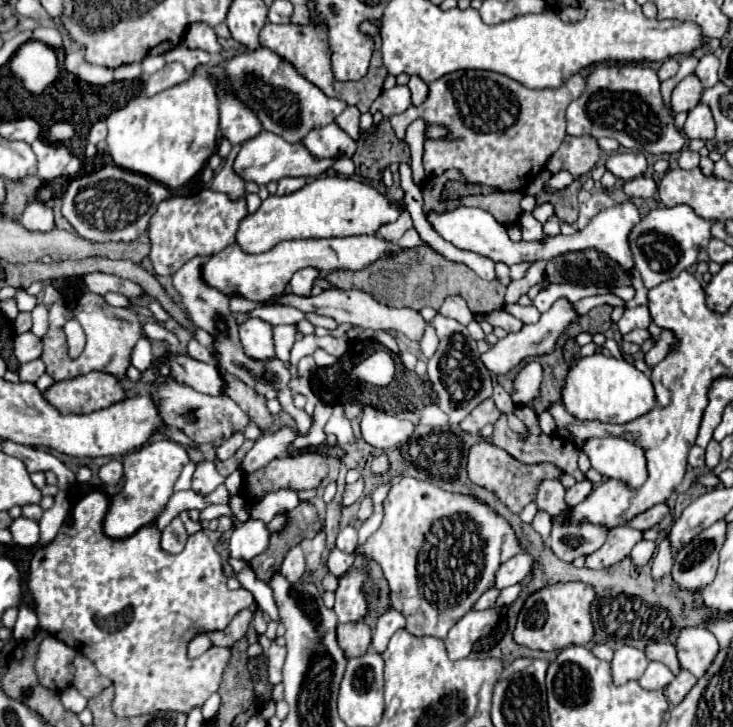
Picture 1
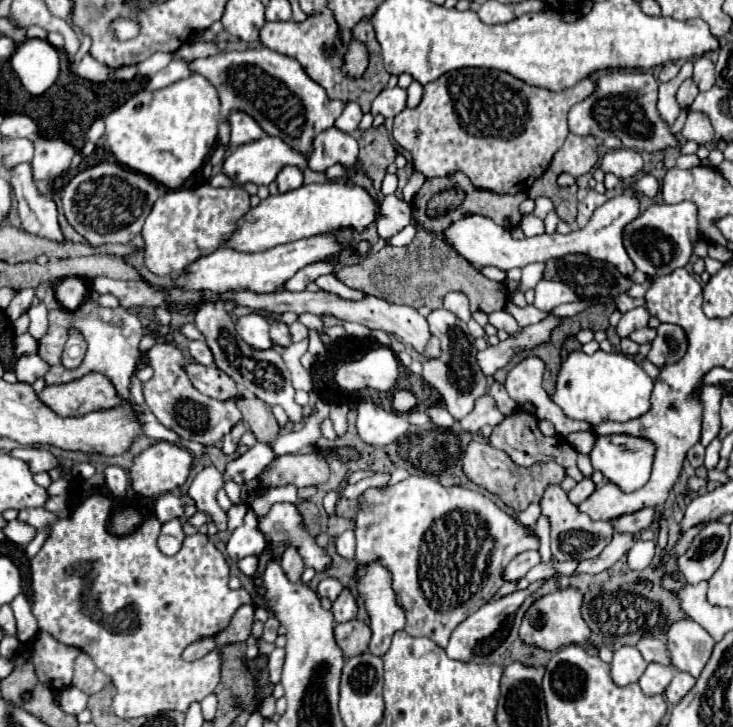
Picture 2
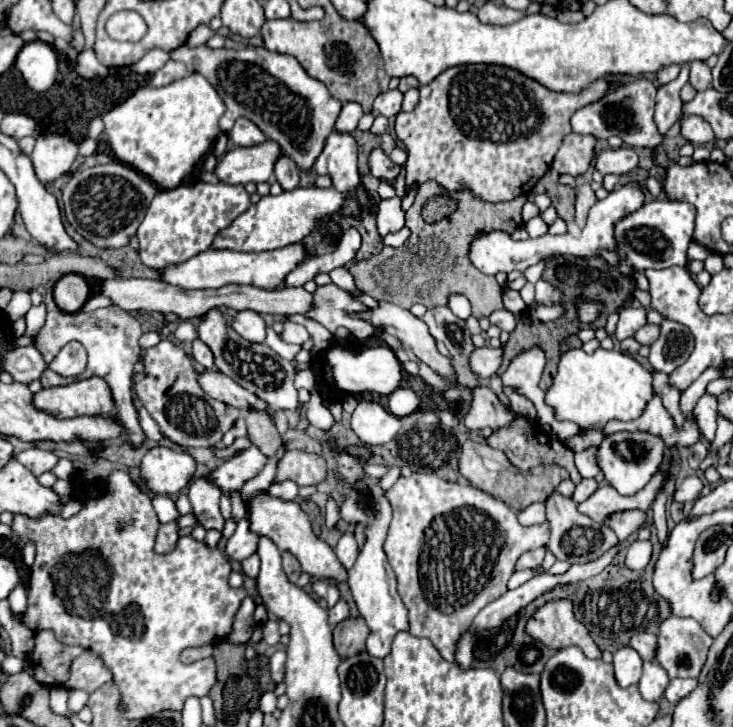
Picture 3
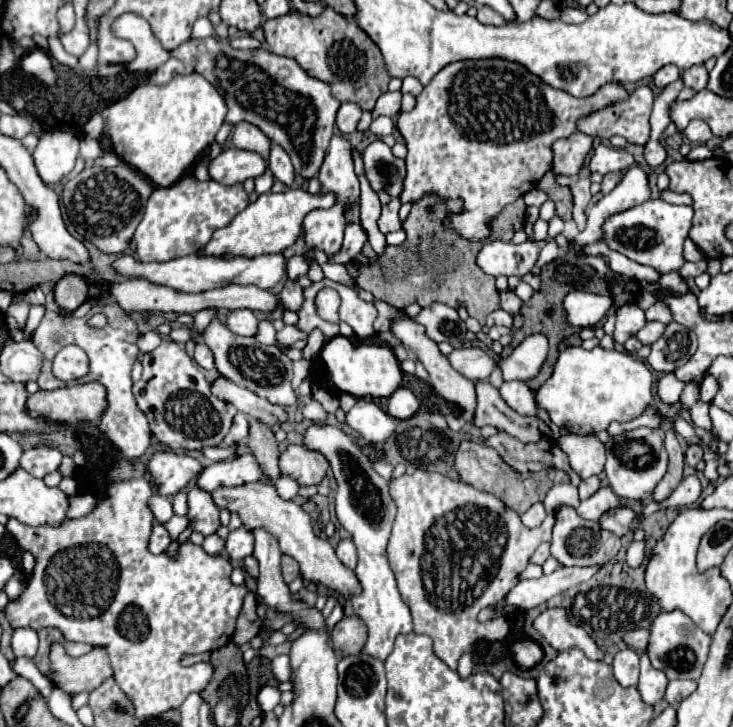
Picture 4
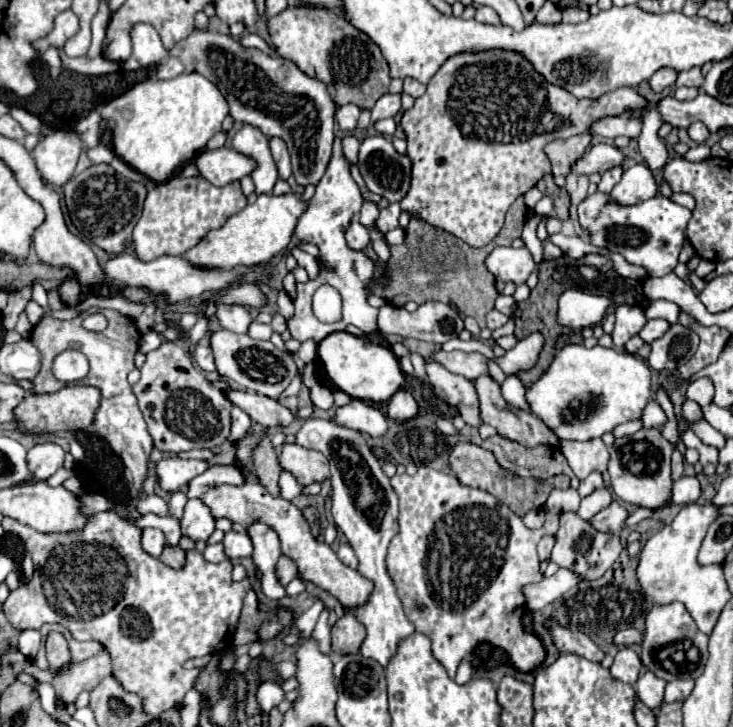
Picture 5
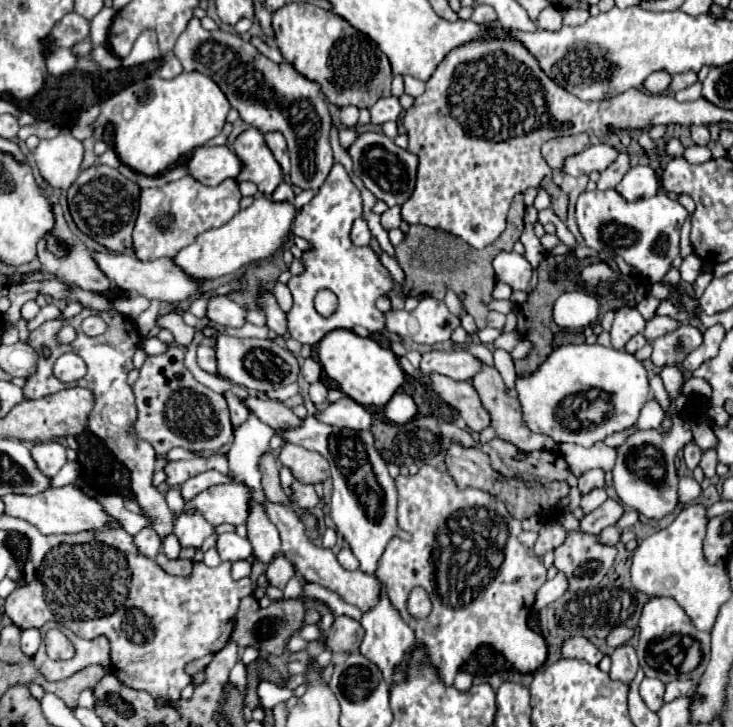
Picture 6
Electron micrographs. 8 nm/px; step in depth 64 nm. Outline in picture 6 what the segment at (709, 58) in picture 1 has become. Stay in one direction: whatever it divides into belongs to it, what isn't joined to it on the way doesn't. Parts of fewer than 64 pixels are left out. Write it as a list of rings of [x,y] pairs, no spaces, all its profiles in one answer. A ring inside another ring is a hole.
[[[694,72],[676,74],[676,76],[672,76],[672,84],[670,84],[670,88],[672,88],[674,92],[678,92],[678,90],[684,90],[684,88],[692,86],[696,80],[698,80],[698,78],[696,78],[696,74],[694,74]]]

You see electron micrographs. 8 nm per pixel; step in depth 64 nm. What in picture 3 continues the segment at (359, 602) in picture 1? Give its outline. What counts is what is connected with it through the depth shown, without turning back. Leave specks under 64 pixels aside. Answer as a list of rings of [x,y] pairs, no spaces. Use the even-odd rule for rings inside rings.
[[[338,600],[338,604],[328,610],[328,622],[330,622],[332,626],[336,626],[336,624],[342,622],[344,618],[348,618],[348,604],[346,604],[344,600]]]

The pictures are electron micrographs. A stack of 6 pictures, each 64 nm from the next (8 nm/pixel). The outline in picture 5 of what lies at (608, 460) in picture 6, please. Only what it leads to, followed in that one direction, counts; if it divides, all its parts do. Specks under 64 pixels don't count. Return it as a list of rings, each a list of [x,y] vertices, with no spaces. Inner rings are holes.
[[[600,438],[590,442],[560,442],[560,450],[566,456],[572,472],[578,478],[586,478],[592,470],[606,472],[610,462],[610,452]]]

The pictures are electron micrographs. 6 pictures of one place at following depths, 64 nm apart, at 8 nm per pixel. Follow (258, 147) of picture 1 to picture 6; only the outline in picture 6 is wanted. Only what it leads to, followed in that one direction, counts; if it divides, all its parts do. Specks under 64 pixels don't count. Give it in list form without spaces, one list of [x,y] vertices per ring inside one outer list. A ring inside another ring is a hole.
[[[198,146],[186,166],[188,174],[206,186],[216,186],[226,178],[236,178],[242,168],[238,156],[228,146]]]

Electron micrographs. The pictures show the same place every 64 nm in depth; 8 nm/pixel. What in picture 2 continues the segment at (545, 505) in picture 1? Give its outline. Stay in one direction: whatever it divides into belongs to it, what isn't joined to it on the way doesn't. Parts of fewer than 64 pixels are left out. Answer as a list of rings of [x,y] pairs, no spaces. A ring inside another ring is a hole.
[[[548,486],[544,498],[540,500],[542,514],[550,520],[550,540],[552,540],[552,556],[556,560],[588,560],[596,558],[614,536],[614,528],[608,522],[594,522],[590,516],[584,516],[576,504],[572,504],[566,492],[560,486]]]

